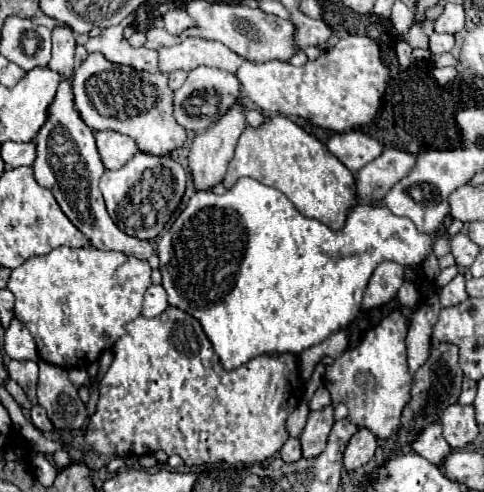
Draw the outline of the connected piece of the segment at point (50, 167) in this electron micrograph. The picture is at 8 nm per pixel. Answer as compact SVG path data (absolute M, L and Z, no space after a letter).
M58 24L52 28L52 60L48 62L48 66L60 72L64 76L64 82L60 84L54 104L50 106L50 116L46 124L40 128L40 132L34 138L38 150L34 162L34 176L40 186L48 188L54 194L62 212L88 238L90 246L98 250L124 252L138 260L148 260L154 252L152 244L124 234L108 216L102 194L98 190L98 180L104 172L104 164L98 156L92 130L82 122L82 118L74 110L72 92L70 92L70 76L74 72L74 46L76 46L74 32L66 24Z

